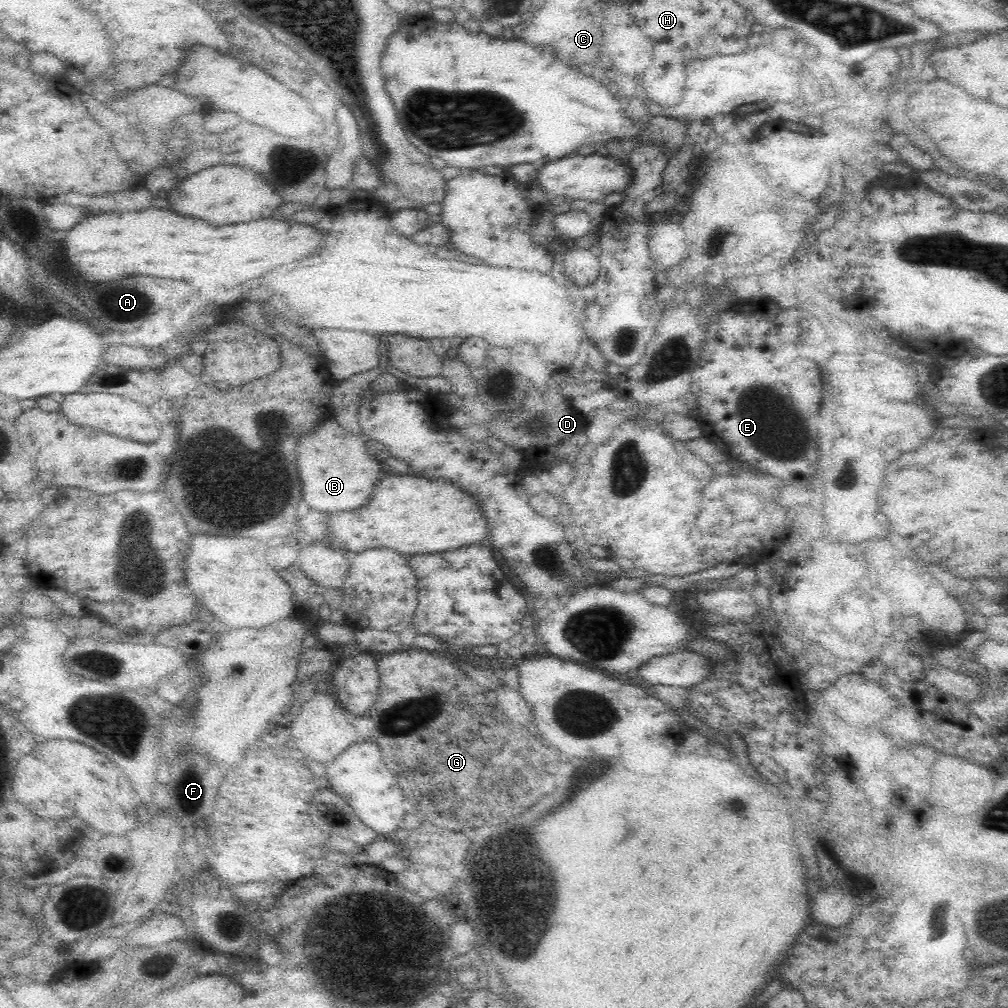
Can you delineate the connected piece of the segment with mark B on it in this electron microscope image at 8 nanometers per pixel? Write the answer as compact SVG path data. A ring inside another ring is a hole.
M332 415L322 420L320 424L316 424L307 436L308 438L300 436L298 444L304 446L302 440L306 440L306 446L310 446L310 452L306 452L306 456L300 456L296 462L306 504L312 510L326 514L340 512L340 510L354 510L366 504L374 490L374 484L384 476L382 464L376 458L370 458L368 452L374 452L374 454L381 454L381 452L377 451L364 437L358 437L342 428Z

